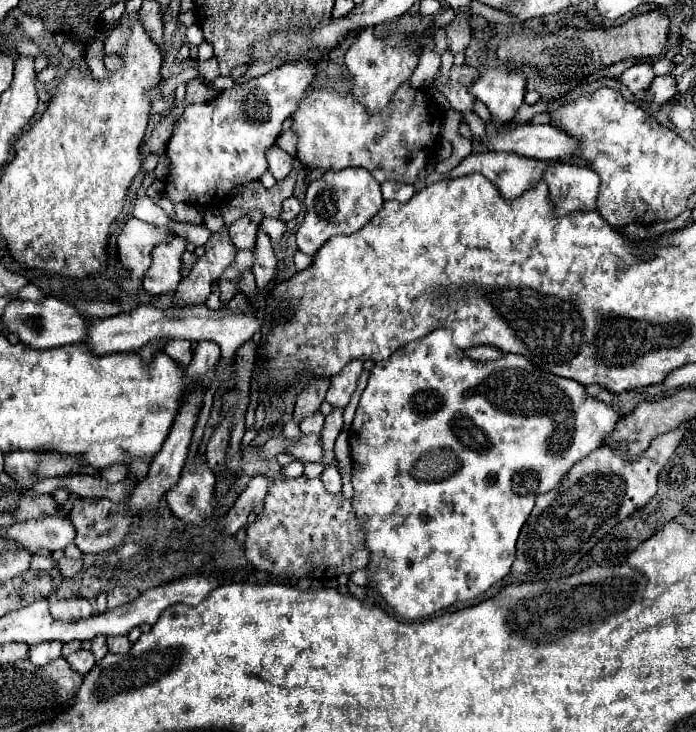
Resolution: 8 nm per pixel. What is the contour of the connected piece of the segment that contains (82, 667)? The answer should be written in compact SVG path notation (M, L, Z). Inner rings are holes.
M77 650L71 656L67 656L67 662L71 664L71 668L75 668L77 672L87 674L93 666L95 666L95 658L89 650Z

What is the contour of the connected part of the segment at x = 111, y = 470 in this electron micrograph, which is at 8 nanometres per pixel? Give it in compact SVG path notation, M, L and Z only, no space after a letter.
M115 464L115 466L109 466L109 468L101 470L99 474L101 474L105 480L109 480L109 482L119 482L119 480L125 478L125 470L127 470L125 464Z

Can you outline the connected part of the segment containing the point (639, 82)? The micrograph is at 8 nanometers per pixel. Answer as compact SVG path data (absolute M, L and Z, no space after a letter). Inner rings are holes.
M643 62L643 64L635 64L631 68L627 68L623 74L621 74L621 84L631 90L631 94L637 94L641 90L647 90L651 86L655 78L655 72L653 72L653 66L649 62Z

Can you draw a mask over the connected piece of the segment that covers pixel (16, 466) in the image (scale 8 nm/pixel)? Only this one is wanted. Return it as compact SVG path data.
M9 452L5 454L5 472L15 480L15 482L27 482L29 476L37 468L37 454L35 452Z

